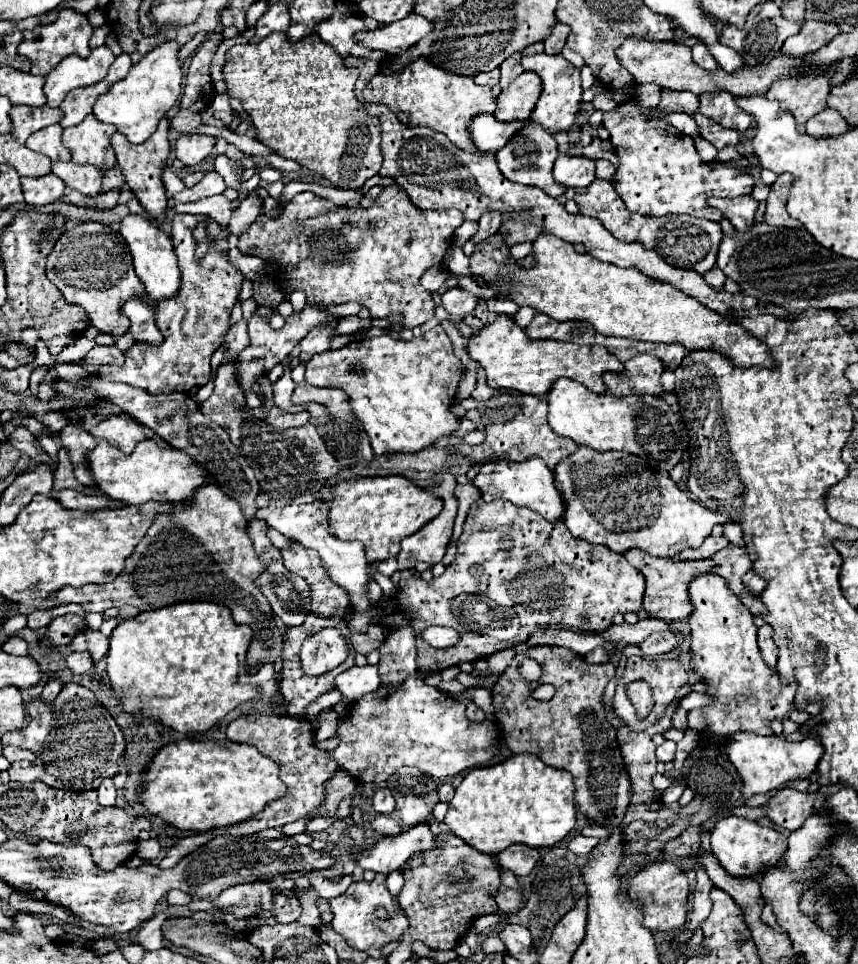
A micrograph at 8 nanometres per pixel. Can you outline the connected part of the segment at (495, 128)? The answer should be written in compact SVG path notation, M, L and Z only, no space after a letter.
M479 115L475 117L475 121L471 121L471 137L479 151L497 153L523 127L525 127L523 121L501 123L501 121L495 121L493 115Z

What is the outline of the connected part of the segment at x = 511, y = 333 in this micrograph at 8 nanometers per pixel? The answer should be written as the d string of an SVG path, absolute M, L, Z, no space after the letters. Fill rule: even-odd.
M499 315L493 323L485 325L483 331L475 333L467 343L469 355L487 371L489 387L503 387L527 395L543 397L551 385L561 379L573 379L583 383L593 393L607 393L601 379L603 373L621 373L623 363L601 345L571 345L563 341L531 341L509 315Z

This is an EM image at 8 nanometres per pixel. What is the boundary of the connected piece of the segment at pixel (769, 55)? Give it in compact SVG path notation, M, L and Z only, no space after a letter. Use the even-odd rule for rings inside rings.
M765 1L763 5L757 5L749 13L747 23L745 23L745 27L741 31L735 25L725 25L721 29L719 41L723 45L733 47L743 57L745 65L755 67L755 65L767 65L775 55L779 55L779 49L785 43L785 39L791 37L791 35L795 35L795 33L799 33L799 29L801 29L801 25L795 25L793 21L787 21L787 19L781 17L779 7L773 1Z

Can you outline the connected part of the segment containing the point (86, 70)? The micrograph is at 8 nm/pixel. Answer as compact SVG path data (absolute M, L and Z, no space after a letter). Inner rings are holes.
M105 45L93 49L87 59L63 59L45 77L43 93L47 97L47 105L59 107L71 89L99 83L107 75L113 61L115 61L115 55Z

